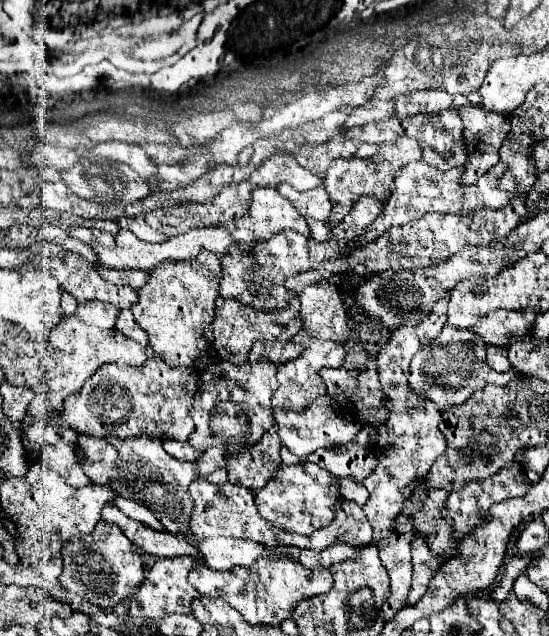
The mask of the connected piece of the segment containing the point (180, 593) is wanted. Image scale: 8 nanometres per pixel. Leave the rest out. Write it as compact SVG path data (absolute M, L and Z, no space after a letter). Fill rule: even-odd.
M193 556L185 558L161 558L157 560L145 573L145 580L141 585L139 599L131 602L129 614L141 619L165 618L169 614L191 614L191 602L199 594L187 585L187 574L195 566Z

